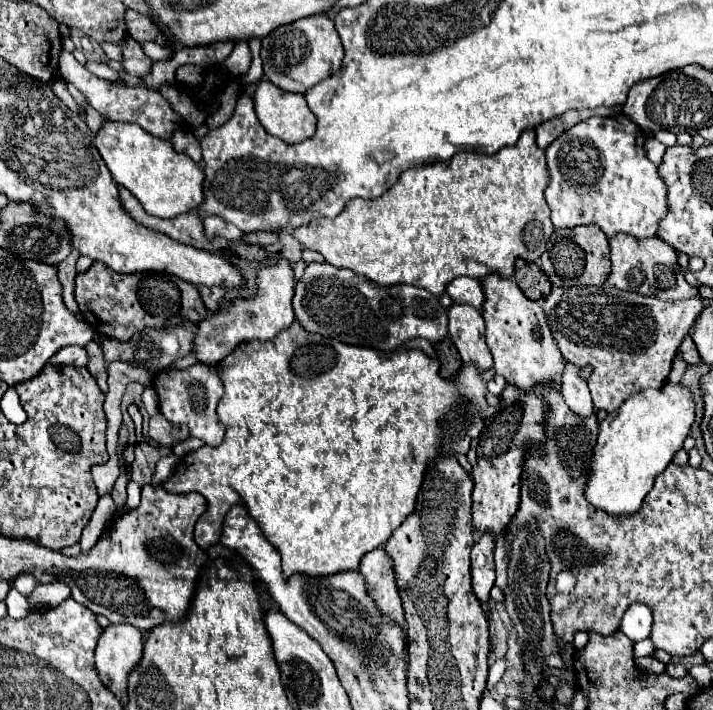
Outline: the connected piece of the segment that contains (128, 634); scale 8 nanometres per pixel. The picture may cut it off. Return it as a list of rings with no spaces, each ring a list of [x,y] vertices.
[[[130,623],[108,625],[96,645],[96,669],[100,679],[114,693],[126,691],[126,677],[140,661],[142,633]]]

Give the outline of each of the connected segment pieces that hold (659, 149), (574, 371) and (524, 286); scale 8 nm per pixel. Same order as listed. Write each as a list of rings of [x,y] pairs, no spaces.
[[[648,139],[646,141],[646,155],[648,155],[648,159],[654,163],[654,165],[660,165],[660,161],[662,161],[662,155],[664,155],[664,145],[658,141],[658,139]]]
[[[566,363],[564,375],[562,375],[562,397],[574,415],[588,419],[594,413],[590,389],[586,381],[578,377],[578,367],[572,363]]]
[[[526,259],[514,261],[514,279],[518,281],[518,287],[522,289],[522,293],[530,299],[538,301],[538,299],[544,299],[550,293],[548,277],[536,267],[536,263],[528,263]]]

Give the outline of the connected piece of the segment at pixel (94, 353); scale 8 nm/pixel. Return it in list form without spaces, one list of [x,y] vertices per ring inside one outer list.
[[[90,341],[90,343],[86,345],[86,351],[88,351],[88,355],[90,355],[88,371],[94,375],[98,387],[102,389],[102,393],[108,393],[108,385],[106,385],[106,367],[108,367],[108,363],[106,363],[106,359],[104,359],[104,355],[102,355],[100,345],[98,345],[96,341]]]

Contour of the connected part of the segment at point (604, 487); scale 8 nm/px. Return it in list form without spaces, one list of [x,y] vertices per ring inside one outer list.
[[[666,383],[662,389],[646,389],[628,397],[616,413],[600,423],[584,497],[612,517],[636,515],[642,507],[642,499],[654,485],[654,477],[662,473],[674,453],[682,449],[692,421],[694,401],[682,385]]]

